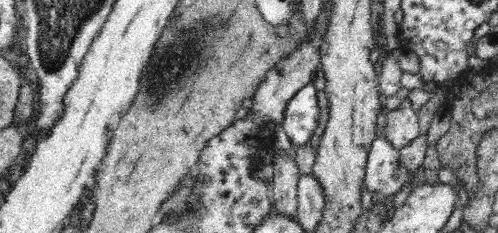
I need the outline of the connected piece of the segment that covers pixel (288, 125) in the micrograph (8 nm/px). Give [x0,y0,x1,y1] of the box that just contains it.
[281,82,320,145]

